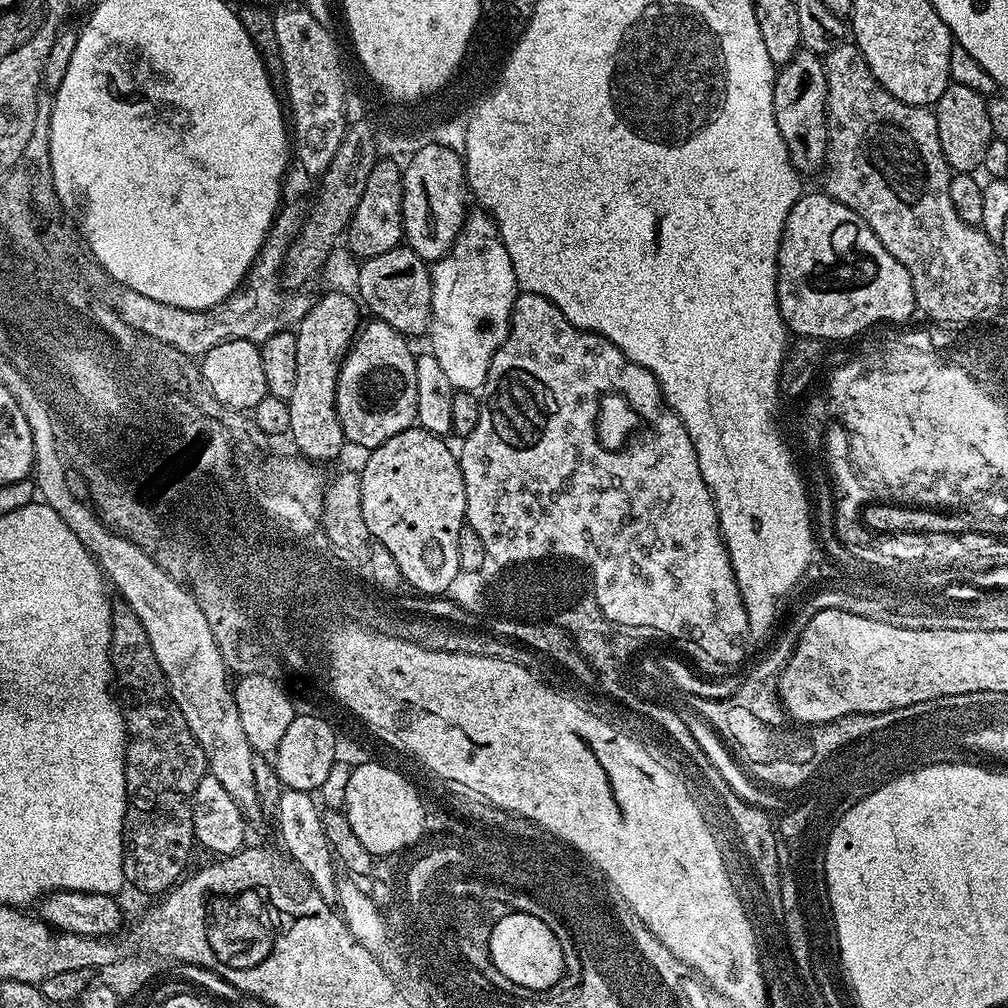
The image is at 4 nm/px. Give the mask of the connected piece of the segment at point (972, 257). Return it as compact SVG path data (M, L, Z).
M845 42L834 46L834 50L830 50L828 55L823 57L823 62L828 83L828 151L826 163L822 168L822 173L824 172L823 195L828 196L831 200L842 202L842 206L854 210L854 214L858 214L858 218L862 218L862 222L866 222L866 226L870 226L870 230L874 230L878 242L882 242L882 246L886 246L886 250L890 250L890 254L894 254L894 258L898 258L898 262L902 262L902 266L906 266L906 274L910 274L910 282L914 286L917 309L921 313L925 312L930 319L937 320L934 321L937 325L971 326L976 316L995 313L995 308L999 306L1000 299L1004 296L1004 272L1000 269L1000 263L1002 263L1000 250L998 244L988 238L981 227L962 222L962 218L958 218L958 210L954 210L954 202L950 202L950 182L954 173L943 156L933 109L918 104L907 104L894 98L894 94L887 92L874 78L866 58L855 43Z

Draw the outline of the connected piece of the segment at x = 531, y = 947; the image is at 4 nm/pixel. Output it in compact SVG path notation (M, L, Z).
M512 910L507 914L509 916L500 916L493 923L489 934L489 950L494 964L516 988L526 987L534 994L544 994L547 988L555 989L564 974L563 950L558 938L545 922L528 913Z

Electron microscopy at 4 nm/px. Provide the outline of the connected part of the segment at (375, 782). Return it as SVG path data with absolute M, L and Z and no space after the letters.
M358 763L350 774L350 783L346 785L346 798L342 811L348 817L354 834L358 834L362 846L366 846L366 850L370 850L376 858L388 858L399 852L401 844L408 843L416 833L420 832L421 819L426 814L426 808L420 801L415 786L402 773L395 772L394 769L387 768L384 764L359 765Z

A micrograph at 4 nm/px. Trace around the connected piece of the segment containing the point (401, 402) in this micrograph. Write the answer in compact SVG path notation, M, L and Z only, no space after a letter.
M375 318L369 321L369 324L367 321L359 329L356 339L353 340L340 367L336 383L336 409L345 441L349 445L357 444L363 450L382 446L382 442L394 438L394 434L402 434L407 428L413 427L418 410L418 377L414 375L416 356L408 349L409 341L386 322Z

